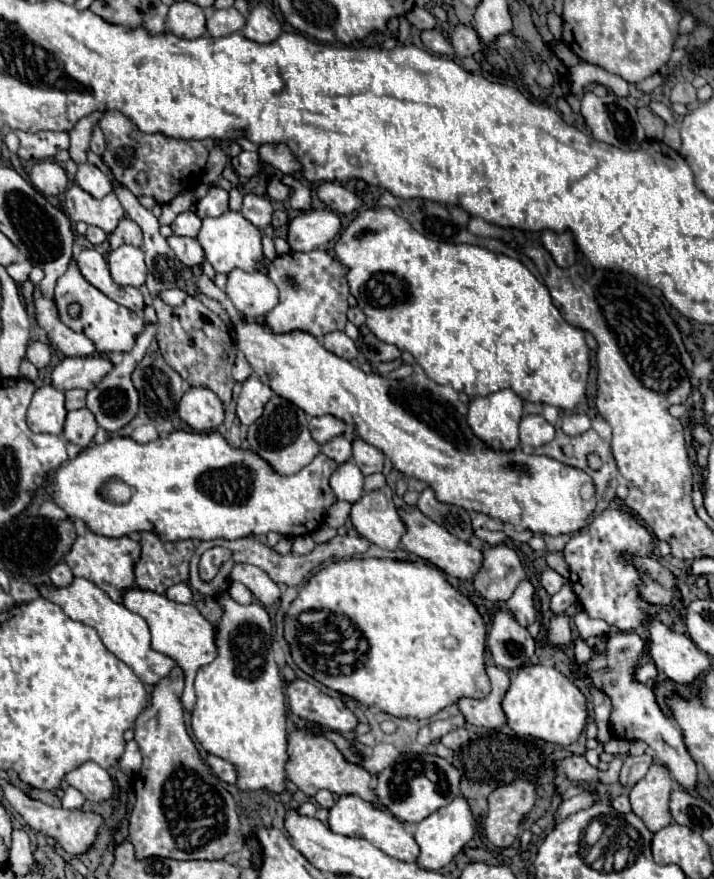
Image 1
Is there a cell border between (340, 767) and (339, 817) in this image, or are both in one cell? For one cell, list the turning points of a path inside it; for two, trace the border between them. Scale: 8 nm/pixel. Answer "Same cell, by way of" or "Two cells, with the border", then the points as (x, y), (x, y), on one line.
Two cells, with the border (337, 797), (343, 795), (359, 796), (362, 800), (367, 800), (374, 804), (376, 808), (387, 811)

